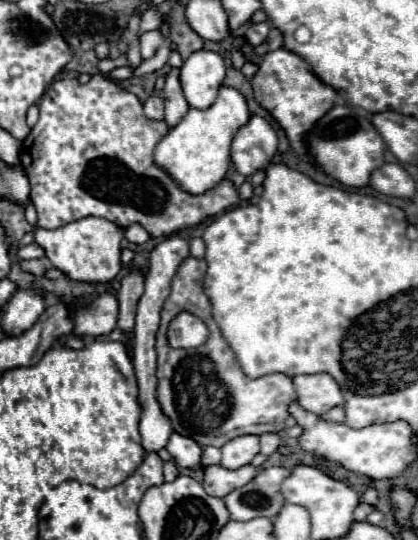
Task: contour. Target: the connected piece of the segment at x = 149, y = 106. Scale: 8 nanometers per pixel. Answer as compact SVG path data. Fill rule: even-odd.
M150 97L144 103L144 115L152 121L164 121L164 101L160 97Z

